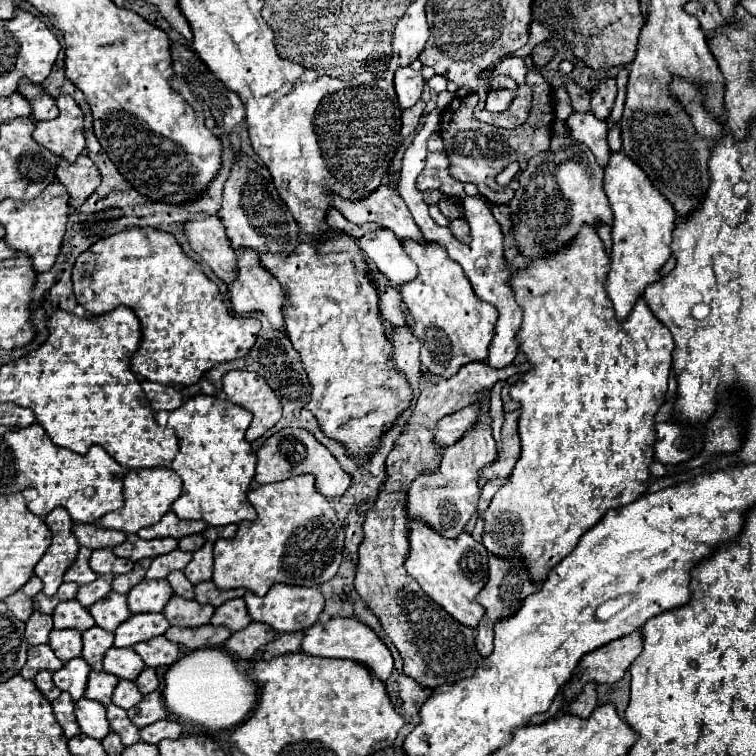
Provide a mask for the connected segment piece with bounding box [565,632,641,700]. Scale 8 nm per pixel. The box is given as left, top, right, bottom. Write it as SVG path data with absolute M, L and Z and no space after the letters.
M631 632L629 636L617 638L595 652L583 656L573 672L573 680L565 690L565 698L573 700L583 688L585 682L599 682L599 684L613 684L623 678L629 664L641 652L641 634Z

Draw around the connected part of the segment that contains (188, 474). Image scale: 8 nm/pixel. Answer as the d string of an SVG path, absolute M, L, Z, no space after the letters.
M207 394L187 398L177 410L155 414L157 424L161 428L173 428L179 440L179 452L171 464L183 480L183 492L171 506L179 518L203 520L209 526L255 520L257 512L247 500L257 462L251 444L245 440L245 430L251 424L251 418L251 412L245 408Z

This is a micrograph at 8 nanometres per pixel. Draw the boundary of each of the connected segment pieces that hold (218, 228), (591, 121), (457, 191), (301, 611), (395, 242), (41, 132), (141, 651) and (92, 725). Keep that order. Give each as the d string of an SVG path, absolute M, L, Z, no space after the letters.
M199 212L183 222L183 232L189 246L223 282L231 282L235 278L235 252L227 244L227 236L223 236L223 224L217 216Z
M571 112L567 118L569 134L583 142L597 158L599 166L607 164L607 158L611 154L607 144L607 122L599 120L593 112Z
M435 132L427 140L427 164L425 164L423 172L417 176L417 188L421 192L439 190L447 196L463 198L465 196L463 184L457 182L455 178L451 178L447 166L449 166L449 162L447 162L447 154L443 148L443 140L441 140L439 132Z
M275 584L271 590L259 598L253 592L245 592L243 596L247 610L255 622L265 622L277 632L297 632L297 630L307 630L317 622L317 616L323 610L323 596L319 588L301 588L301 586L289 586L289 584Z
M387 228L375 230L359 238L359 246L363 254L369 258L369 262L383 272L395 286L403 280L415 278L415 264L413 260L403 252L401 240Z
M59 96L55 104L59 108L59 116L51 122L37 122L33 138L55 156L75 162L85 148L83 112L71 96Z
M157 636L155 640L147 640L147 644L135 644L133 650L141 656L145 666L151 666L151 668L169 666L179 658L179 646L169 642L163 636Z
M81 698L75 702L75 716L83 734L95 740L103 740L103 736L109 734L109 722L107 722L103 704Z

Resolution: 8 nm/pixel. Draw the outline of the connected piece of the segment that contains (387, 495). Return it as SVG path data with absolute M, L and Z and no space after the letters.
M471 362L463 366L449 380L423 370L419 378L419 396L415 400L411 418L407 420L403 432L399 434L393 450L387 456L385 462L387 478L381 486L375 504L365 512L363 540L359 544L359 560L355 574L355 590L361 596L361 600L371 608L371 612L379 618L389 640L397 646L403 658L403 672L419 680L419 684L427 688L437 688L441 684L451 684L455 680L473 676L475 668L479 666L481 654L475 648L473 628L451 618L439 604L435 604L421 590L421 586L403 568L403 556L407 556L405 494L409 490L411 480L419 472L423 470L433 472L439 464L439 452L443 452L443 448L435 450L435 444L431 446L431 432L435 430L435 420L465 408L471 400L475 400L475 392L483 388L493 388L497 380L507 380L513 374L525 370L529 370L529 364L525 366L511 364L503 370L495 370L485 362Z

